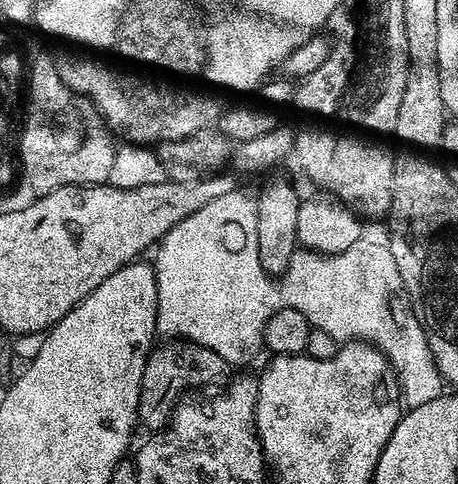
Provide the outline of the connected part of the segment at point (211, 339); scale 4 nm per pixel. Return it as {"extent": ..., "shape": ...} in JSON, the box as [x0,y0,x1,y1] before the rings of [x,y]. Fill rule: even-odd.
{"extent":[154,192,442,408],"shape":[[[233,192],[226,196],[218,196],[218,200],[210,200],[210,204],[206,204],[206,208],[198,208],[198,212],[186,216],[186,220],[182,220],[178,224],[174,224],[174,228],[170,228],[170,232],[166,232],[166,236],[161,238],[155,247],[154,255],[156,254],[156,262],[154,261],[154,269],[156,272],[156,283],[158,284],[157,335],[164,340],[193,342],[202,348],[208,348],[210,352],[218,352],[218,356],[222,356],[222,360],[226,360],[229,367],[236,368],[236,366],[244,366],[247,362],[254,361],[259,354],[262,354],[266,320],[270,320],[270,316],[274,312],[278,312],[282,308],[298,308],[298,312],[302,312],[302,316],[306,316],[306,320],[313,328],[322,332],[330,332],[330,336],[334,336],[337,343],[347,344],[359,340],[368,343],[376,350],[380,350],[384,357],[387,358],[388,363],[392,365],[392,371],[396,373],[396,382],[400,386],[402,402],[405,407],[411,408],[418,404],[430,404],[430,400],[437,398],[442,392],[442,379],[432,360],[430,348],[426,344],[426,336],[414,316],[412,307],[408,304],[408,297],[402,284],[402,276],[396,274],[394,256],[390,256],[387,245],[364,246],[365,244],[357,244],[350,247],[346,252],[338,252],[337,254],[317,254],[311,250],[300,248],[292,255],[288,271],[285,274],[279,275],[277,280],[273,275],[266,273],[258,260],[258,248],[256,247],[256,203],[251,197],[248,199],[246,195],[240,193]]]}

